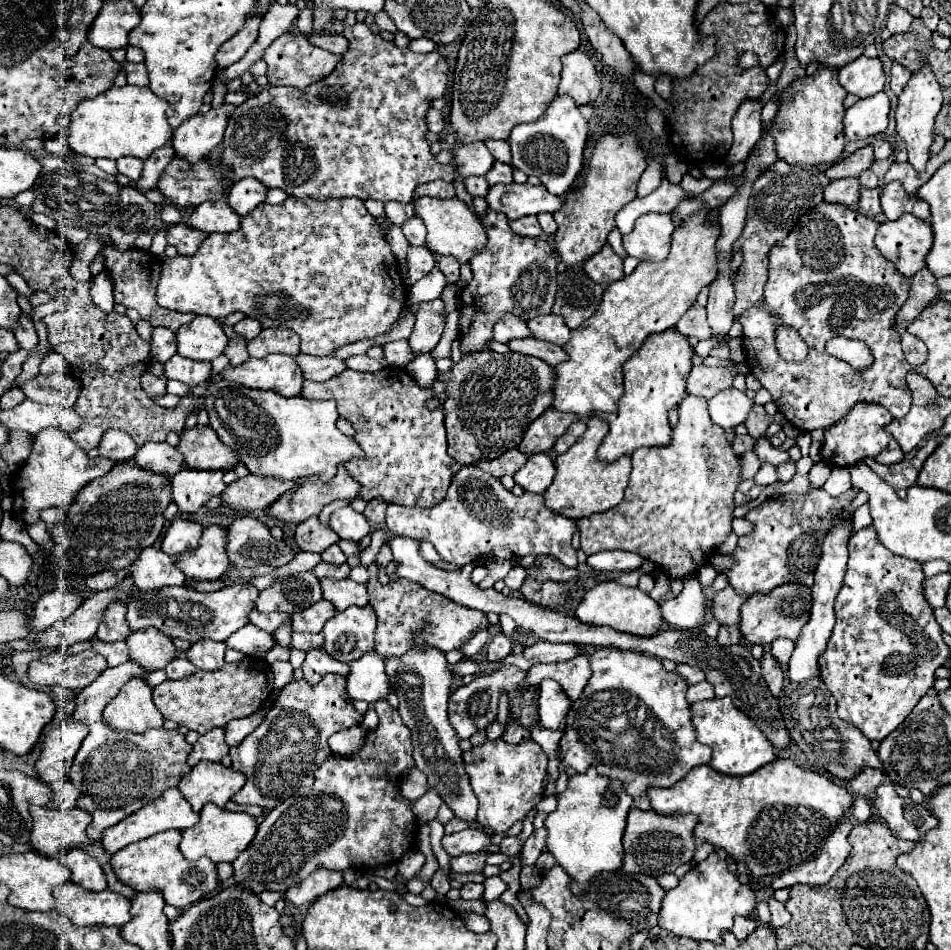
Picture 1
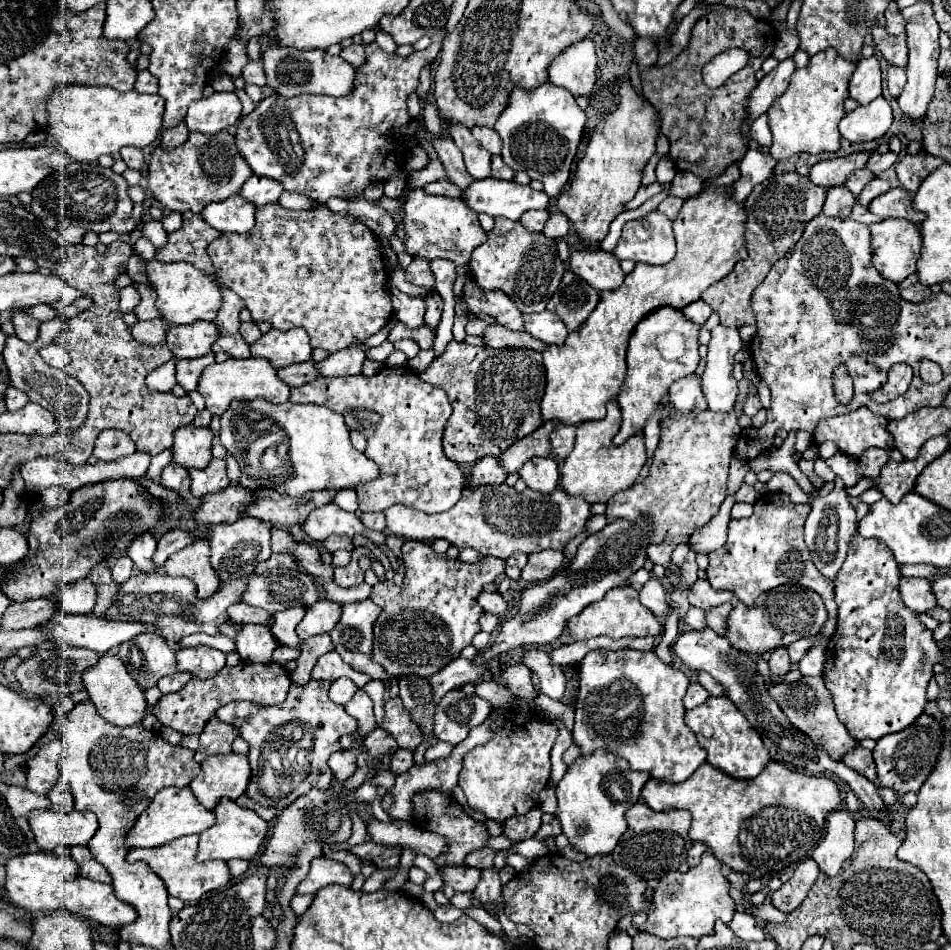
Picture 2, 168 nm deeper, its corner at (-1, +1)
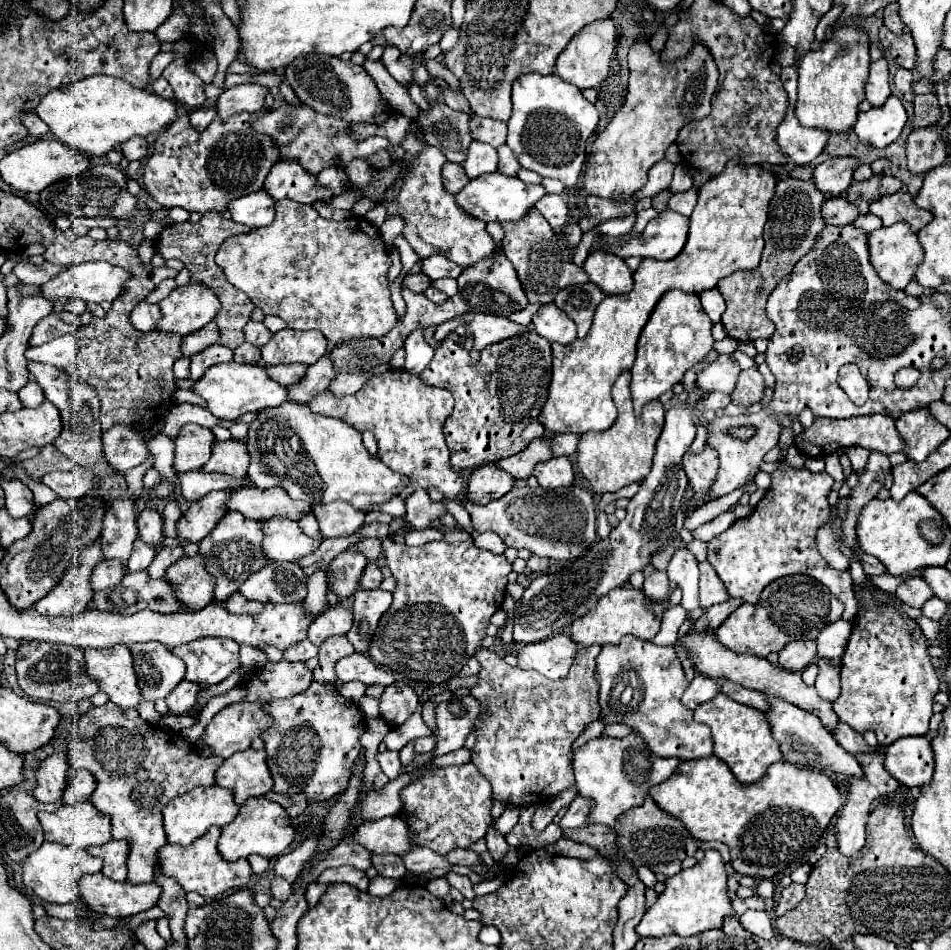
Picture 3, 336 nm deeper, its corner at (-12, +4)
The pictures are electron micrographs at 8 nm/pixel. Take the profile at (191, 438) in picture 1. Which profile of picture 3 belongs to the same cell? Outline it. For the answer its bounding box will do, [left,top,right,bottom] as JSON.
[175,423,215,473]

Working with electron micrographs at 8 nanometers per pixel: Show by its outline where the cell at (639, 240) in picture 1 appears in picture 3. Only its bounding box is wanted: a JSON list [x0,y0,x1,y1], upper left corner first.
[613,211,689,261]

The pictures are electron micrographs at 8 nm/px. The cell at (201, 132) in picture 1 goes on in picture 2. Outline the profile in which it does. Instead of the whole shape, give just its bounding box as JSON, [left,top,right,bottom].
[186,92,242,134]

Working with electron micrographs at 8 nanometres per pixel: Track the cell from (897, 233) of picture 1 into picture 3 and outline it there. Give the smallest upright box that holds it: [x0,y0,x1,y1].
[869,223,923,289]

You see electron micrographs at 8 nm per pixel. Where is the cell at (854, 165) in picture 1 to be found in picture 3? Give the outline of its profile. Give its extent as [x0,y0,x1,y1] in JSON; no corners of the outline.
[813,157,861,195]

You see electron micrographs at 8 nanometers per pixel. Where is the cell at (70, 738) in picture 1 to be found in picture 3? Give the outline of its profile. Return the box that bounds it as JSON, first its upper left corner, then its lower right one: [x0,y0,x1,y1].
[33,753,67,803]

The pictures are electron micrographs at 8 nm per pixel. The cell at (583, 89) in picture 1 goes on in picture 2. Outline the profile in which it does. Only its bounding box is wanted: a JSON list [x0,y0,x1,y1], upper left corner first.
[548,38,596,96]

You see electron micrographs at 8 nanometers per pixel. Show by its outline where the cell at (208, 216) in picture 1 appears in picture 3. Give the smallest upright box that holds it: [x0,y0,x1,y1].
[227,191,275,229]

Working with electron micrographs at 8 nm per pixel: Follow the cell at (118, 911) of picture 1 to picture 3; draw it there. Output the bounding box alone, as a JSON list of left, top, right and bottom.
[79,873,161,917]

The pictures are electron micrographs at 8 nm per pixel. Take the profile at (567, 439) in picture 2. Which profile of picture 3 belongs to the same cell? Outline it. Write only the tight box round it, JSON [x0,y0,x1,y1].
[553,433,579,457]

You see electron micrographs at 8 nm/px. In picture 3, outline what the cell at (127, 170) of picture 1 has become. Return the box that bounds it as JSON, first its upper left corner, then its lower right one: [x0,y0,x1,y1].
[121,137,147,161]

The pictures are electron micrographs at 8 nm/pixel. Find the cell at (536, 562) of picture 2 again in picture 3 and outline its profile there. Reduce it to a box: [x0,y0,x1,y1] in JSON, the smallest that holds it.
[527,557,549,573]

